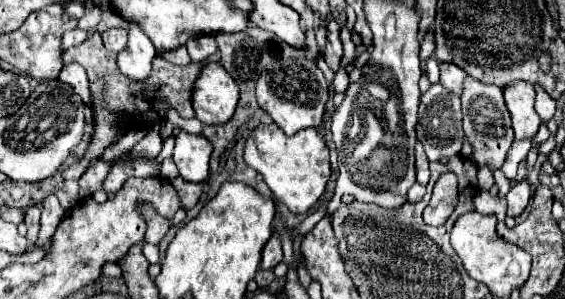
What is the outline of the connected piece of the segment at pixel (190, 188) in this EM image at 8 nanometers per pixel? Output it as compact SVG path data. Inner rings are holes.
M179 176L173 178L171 184L173 184L173 188L177 190L177 196L179 196L179 200L181 200L181 208L185 208L185 210L191 210L191 208L197 204L201 192L203 192L203 190L201 190L203 184L185 182L185 180L179 178Z

